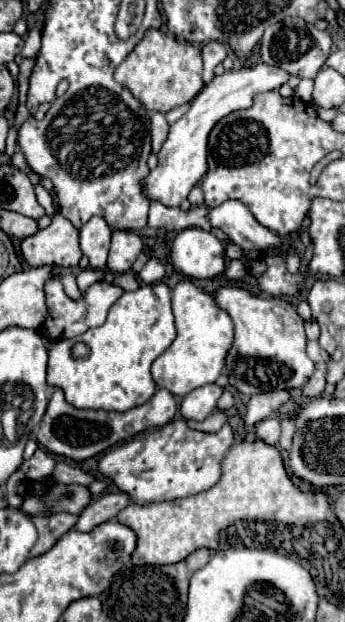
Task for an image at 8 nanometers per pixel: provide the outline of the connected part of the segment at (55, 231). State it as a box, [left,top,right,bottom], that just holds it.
[20,213,82,267]

